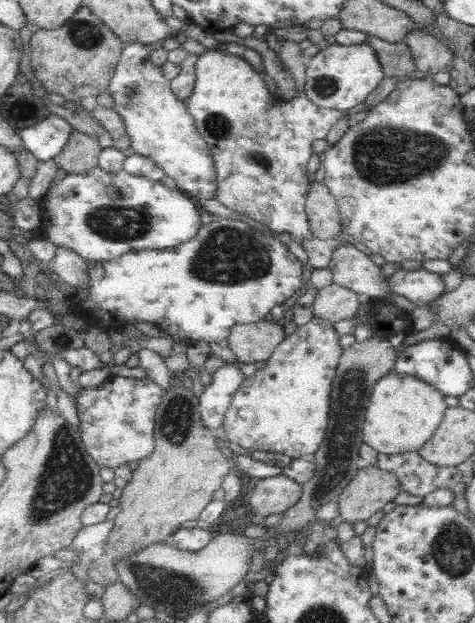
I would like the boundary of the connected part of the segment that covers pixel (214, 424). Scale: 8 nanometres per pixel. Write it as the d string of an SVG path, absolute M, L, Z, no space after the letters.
M227 363L217 370L211 383L204 387L199 397L199 411L203 423L209 429L221 432L221 426L227 416L226 412L244 380L243 370L235 363Z

